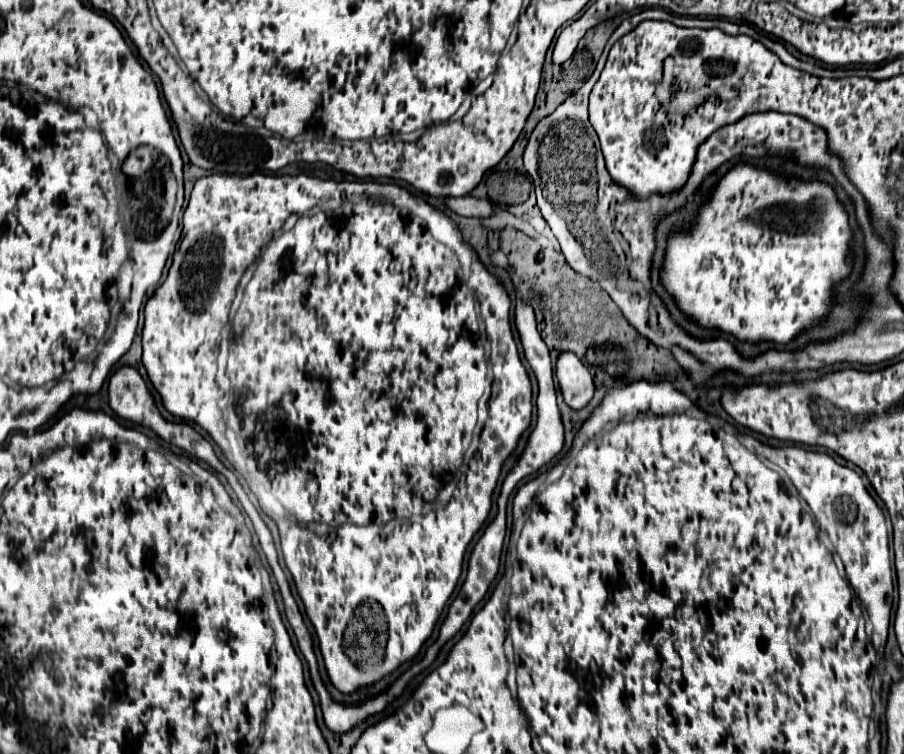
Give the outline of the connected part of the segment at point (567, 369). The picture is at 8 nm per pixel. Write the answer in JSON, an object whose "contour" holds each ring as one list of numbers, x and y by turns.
{"contour":[[573,352,559,354,557,378,559,378,561,394,567,406,571,406,573,410,581,410,591,402,595,394,593,376]]}

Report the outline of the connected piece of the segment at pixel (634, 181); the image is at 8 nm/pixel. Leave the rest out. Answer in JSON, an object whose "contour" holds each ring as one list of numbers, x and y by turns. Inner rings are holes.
{"contour":[[647,20,613,44,601,78,589,96,589,120,601,140,601,150,613,180,629,188,637,198,647,198,651,192,669,192,681,188,691,172,697,146,707,140,711,132,725,124,733,124,747,114,767,110,797,114,809,122,817,120,819,104,833,104,833,86,827,80,831,78,817,78,785,66,771,50,749,36,729,36,715,28,679,28,671,22],[667,56,673,56,675,60,675,88,689,92,701,88,697,106,689,112,669,112,655,96,655,88,663,78,663,60]]}

